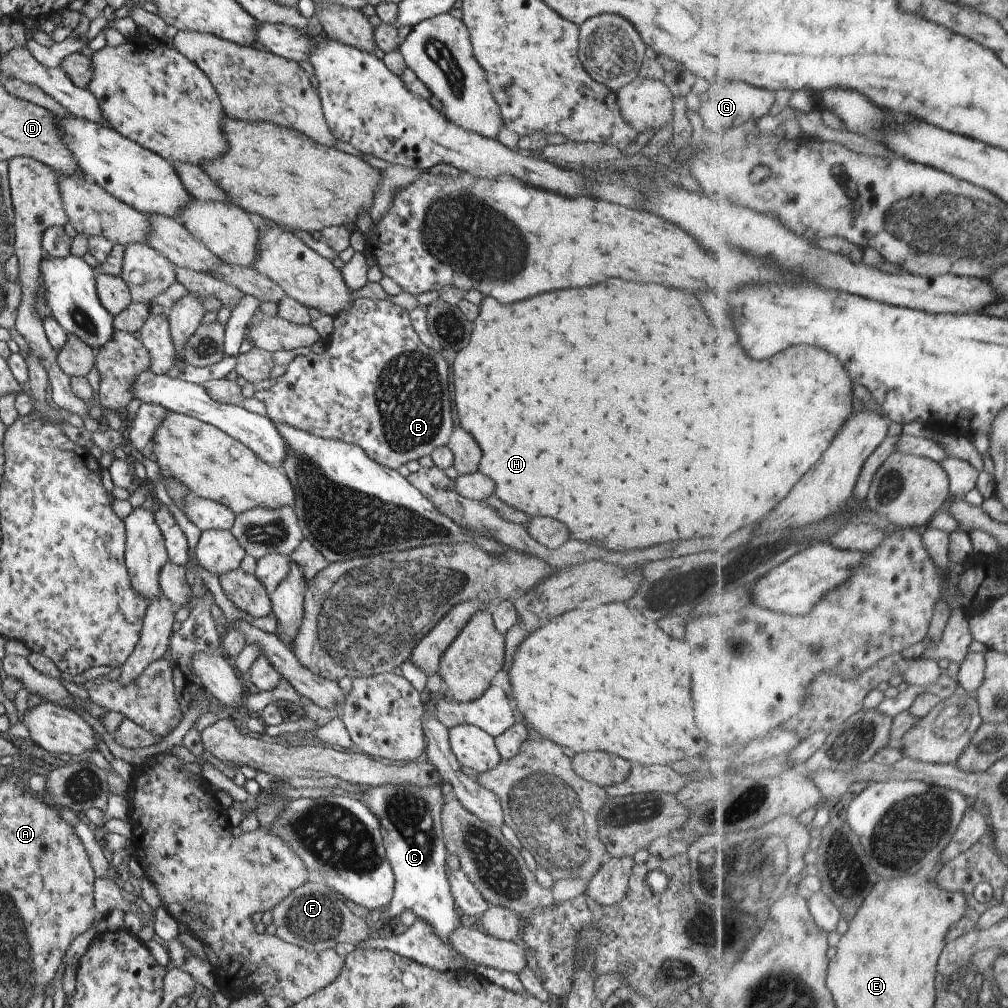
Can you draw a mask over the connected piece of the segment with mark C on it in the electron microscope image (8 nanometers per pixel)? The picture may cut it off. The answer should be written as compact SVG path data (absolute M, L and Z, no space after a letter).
M385 783L383 786L379 785L376 787L365 787L361 785L359 786L364 789L361 794L358 794L356 796L356 798L357 800L361 801L371 811L371 814L378 820L378 829L379 829L380 837L382 838L382 845L385 851L385 858L387 859L387 862L390 864L392 875L394 876L393 894L391 900L389 900L389 902L386 904L387 918L383 919L382 921L377 920L374 923L373 928L375 932L386 932L390 930L392 924L398 920L398 916L401 913L401 911L407 909L407 910L412 910L412 913L416 916L416 918L420 918L421 920L428 922L433 927L435 934L442 941L445 941L450 946L450 934L453 933L455 929L458 929L461 926L461 924L459 922L460 913L457 911L455 903L453 902L453 897L448 883L448 878L445 877L447 876L445 874L448 871L445 862L445 858L447 854L442 841L442 826L440 823L440 810L443 802L446 799L441 795L440 786L429 785L429 786L420 787L417 785L412 785L411 783L399 783L399 784Z

